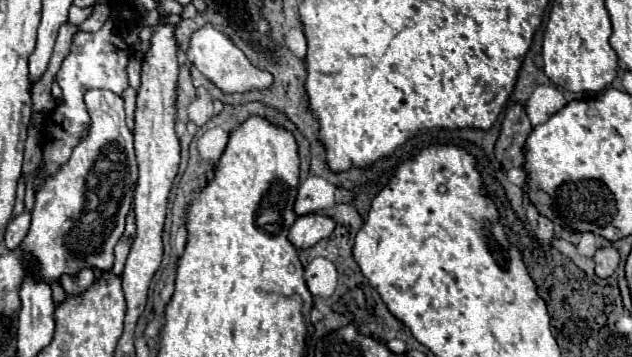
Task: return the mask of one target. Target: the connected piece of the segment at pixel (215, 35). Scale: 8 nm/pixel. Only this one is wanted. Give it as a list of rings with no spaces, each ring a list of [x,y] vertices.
[[[206,23],[204,27],[200,27],[198,31],[192,33],[188,49],[186,49],[186,57],[222,93],[244,93],[244,91],[252,91],[252,89],[266,89],[274,83],[270,73],[256,69],[246,59],[246,55],[222,31],[218,31],[212,23]]]

